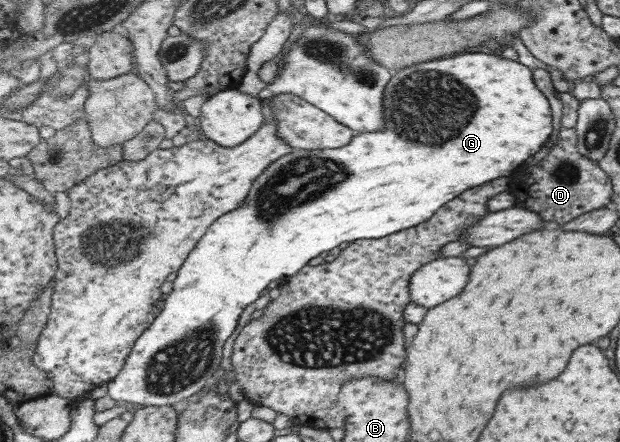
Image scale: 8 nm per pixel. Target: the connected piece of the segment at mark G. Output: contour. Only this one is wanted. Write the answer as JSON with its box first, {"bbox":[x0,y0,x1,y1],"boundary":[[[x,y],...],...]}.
{"bbox":[107,53,553,407],"boundary":[[[463,53],[403,68],[403,70],[394,72],[391,82],[387,85],[385,105],[387,124],[385,124],[383,130],[379,132],[357,132],[355,138],[346,147],[340,149],[310,151],[295,148],[291,154],[287,154],[271,164],[267,171],[262,176],[259,176],[243,207],[223,214],[221,218],[215,220],[209,226],[207,234],[197,242],[195,249],[187,256],[185,264],[177,270],[176,277],[172,281],[172,290],[164,297],[159,316],[155,317],[155,323],[139,337],[139,344],[135,344],[135,352],[131,352],[125,358],[123,371],[119,372],[117,377],[107,383],[107,394],[113,400],[121,404],[132,402],[136,406],[174,405],[180,407],[189,396],[197,395],[203,391],[203,388],[215,383],[213,376],[221,368],[225,342],[233,336],[235,328],[239,326],[239,319],[243,315],[245,308],[265,295],[274,280],[287,280],[293,275],[297,275],[313,258],[321,256],[323,252],[329,252],[329,250],[337,248],[343,242],[381,239],[395,235],[397,232],[417,227],[418,224],[429,222],[431,216],[438,214],[448,203],[458,199],[459,195],[463,195],[473,188],[483,187],[493,182],[493,180],[511,176],[513,172],[517,171],[517,168],[520,168],[527,160],[535,156],[545,146],[549,136],[553,134],[551,104],[549,104],[549,98],[537,88],[535,78],[533,78],[533,69],[521,64],[521,62],[509,60],[501,55]]]}

